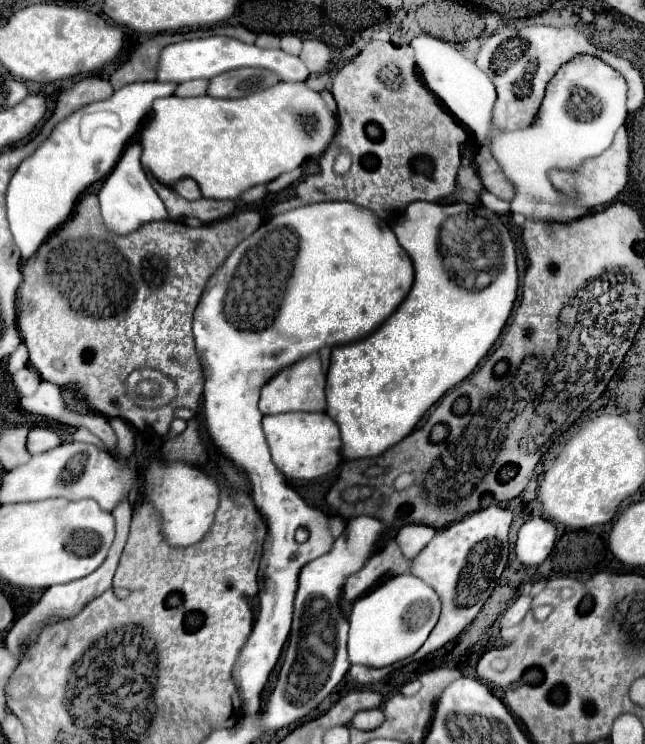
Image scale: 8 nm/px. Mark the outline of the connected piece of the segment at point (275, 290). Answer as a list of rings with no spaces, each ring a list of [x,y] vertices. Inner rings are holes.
[[[328,201],[276,215],[274,219],[266,221],[256,233],[244,239],[234,249],[234,253],[230,253],[224,265],[218,267],[216,273],[208,279],[200,303],[194,311],[196,351],[206,375],[202,409],[204,427],[216,449],[224,457],[232,459],[248,475],[254,505],[268,523],[268,537],[258,571],[260,613],[250,639],[232,669],[234,683],[244,699],[244,711],[250,715],[258,713],[260,709],[260,693],[288,639],[300,567],[328,553],[336,541],[328,529],[328,515],[308,505],[294,489],[290,489],[284,481],[284,475],[272,463],[270,449],[262,431],[262,413],[258,411],[260,389],[276,375],[276,371],[290,367],[292,363],[308,357],[314,351],[320,351],[322,347],[346,345],[368,337],[404,301],[412,287],[412,281],[412,261],[408,259],[408,253],[396,243],[396,235],[384,221],[380,221],[372,211],[356,207],[354,203]],[[302,525],[308,527],[310,539],[306,543],[296,543],[294,533]]]

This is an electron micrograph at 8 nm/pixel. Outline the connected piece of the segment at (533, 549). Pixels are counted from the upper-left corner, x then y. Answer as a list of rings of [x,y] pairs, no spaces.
[[[534,517],[526,521],[518,531],[518,539],[514,545],[516,559],[526,567],[536,567],[552,553],[554,543],[556,543],[554,523],[542,517]]]

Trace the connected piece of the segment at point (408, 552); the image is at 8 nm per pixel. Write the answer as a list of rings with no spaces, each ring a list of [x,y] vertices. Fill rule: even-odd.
[[[420,524],[403,525],[396,533],[396,543],[407,559],[413,559],[433,538],[436,530]]]

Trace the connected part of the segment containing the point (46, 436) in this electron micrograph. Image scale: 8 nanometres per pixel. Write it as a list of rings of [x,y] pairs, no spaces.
[[[34,427],[28,433],[28,441],[26,441],[26,449],[34,455],[34,453],[44,453],[56,445],[60,445],[60,437],[48,429],[48,427]]]

